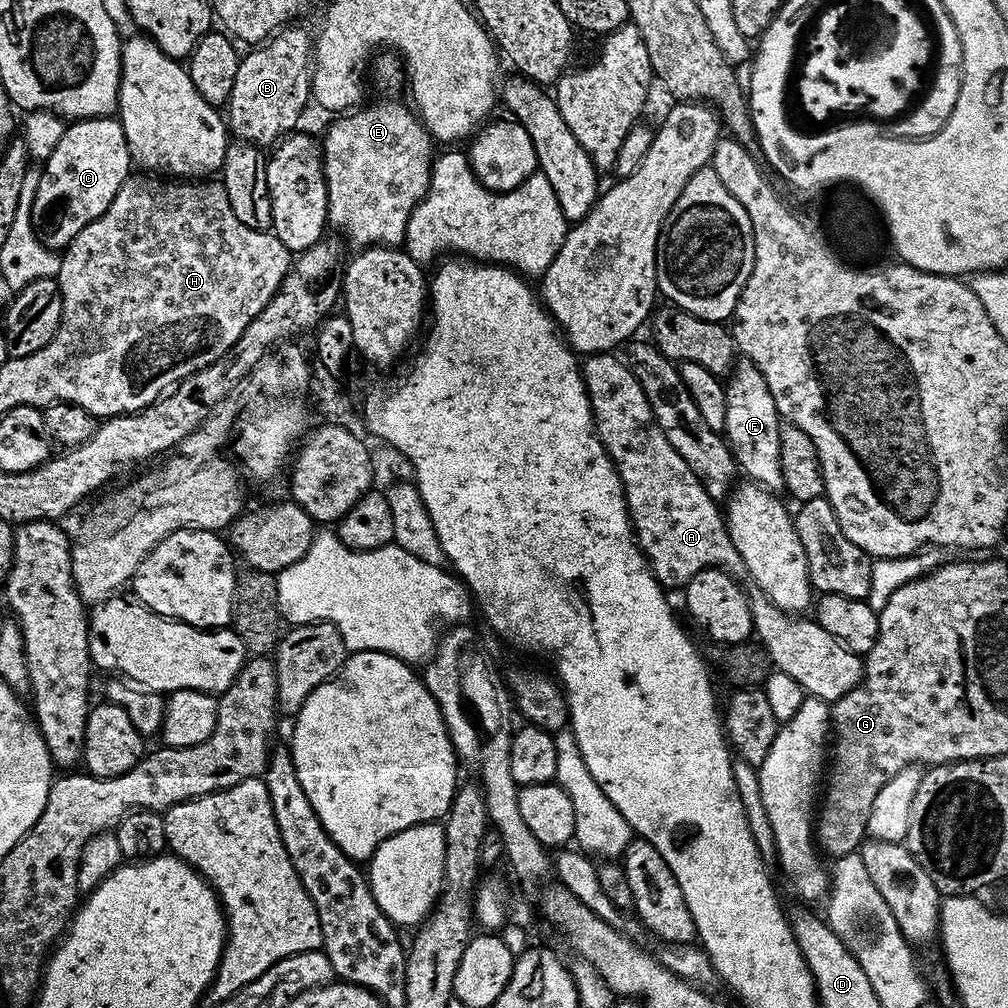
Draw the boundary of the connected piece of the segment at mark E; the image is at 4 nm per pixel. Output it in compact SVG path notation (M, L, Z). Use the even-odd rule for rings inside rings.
M380 100L377 104L367 104L347 114L337 115L333 119L336 121L322 135L328 224L336 227L333 229L351 247L353 244L356 250L369 246L403 245L410 214L430 186L434 159L433 138L405 101L405 105L400 100Z

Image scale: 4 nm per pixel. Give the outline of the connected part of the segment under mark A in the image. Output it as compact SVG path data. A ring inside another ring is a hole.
M593 353L582 364L584 385L588 387L588 400L592 403L592 418L596 422L596 434L608 456L616 465L616 472L624 484L624 501L628 503L628 517L632 520L632 531L640 551L648 557L652 574L665 589L679 589L687 584L698 570L722 568L731 576L740 578L745 575L742 554L734 546L728 533L725 513L721 505L706 494L702 482L686 466L685 460L666 442L666 434L658 430L658 422L650 410L650 402L646 402L646 394L642 394L642 386L638 386L638 378L630 368L613 353Z

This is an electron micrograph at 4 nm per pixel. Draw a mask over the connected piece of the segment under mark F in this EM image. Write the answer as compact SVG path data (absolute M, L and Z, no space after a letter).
M741 359L732 369L726 380L726 426L723 435L741 473L744 472L749 481L769 490L783 489L782 470L778 458L778 434L780 433L780 412L774 406L774 394L770 394L770 386L766 386L766 378L758 370L758 366L747 359Z

